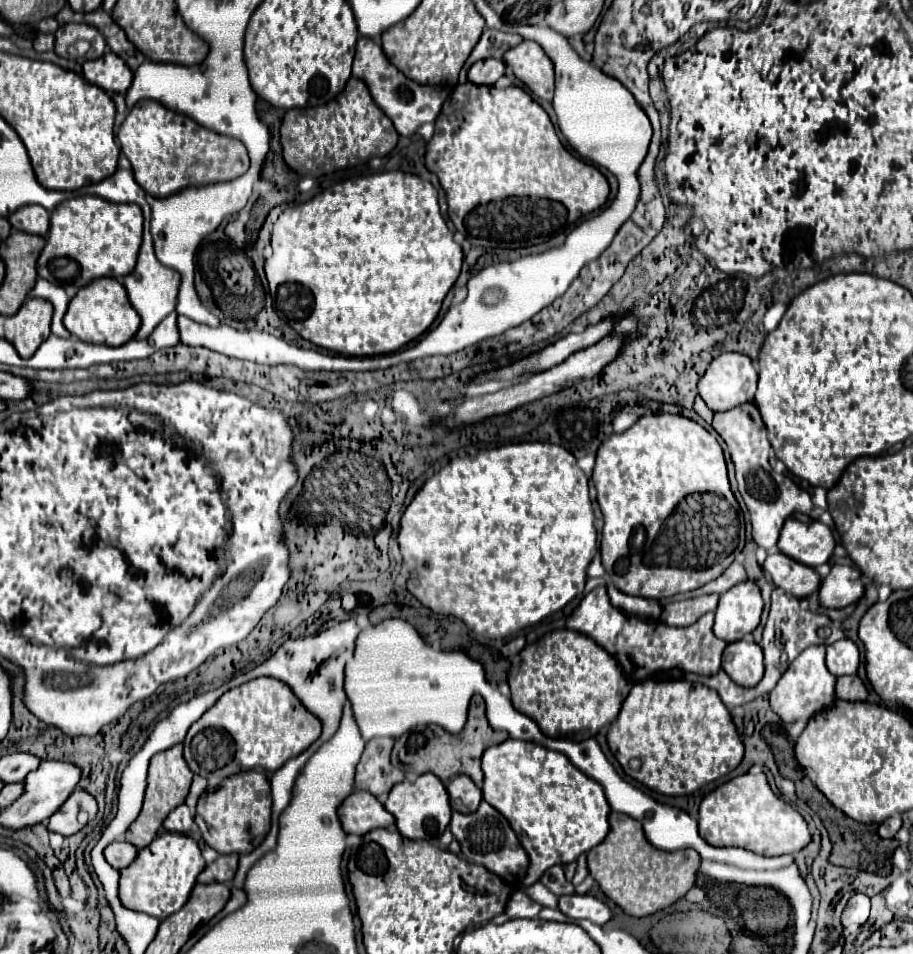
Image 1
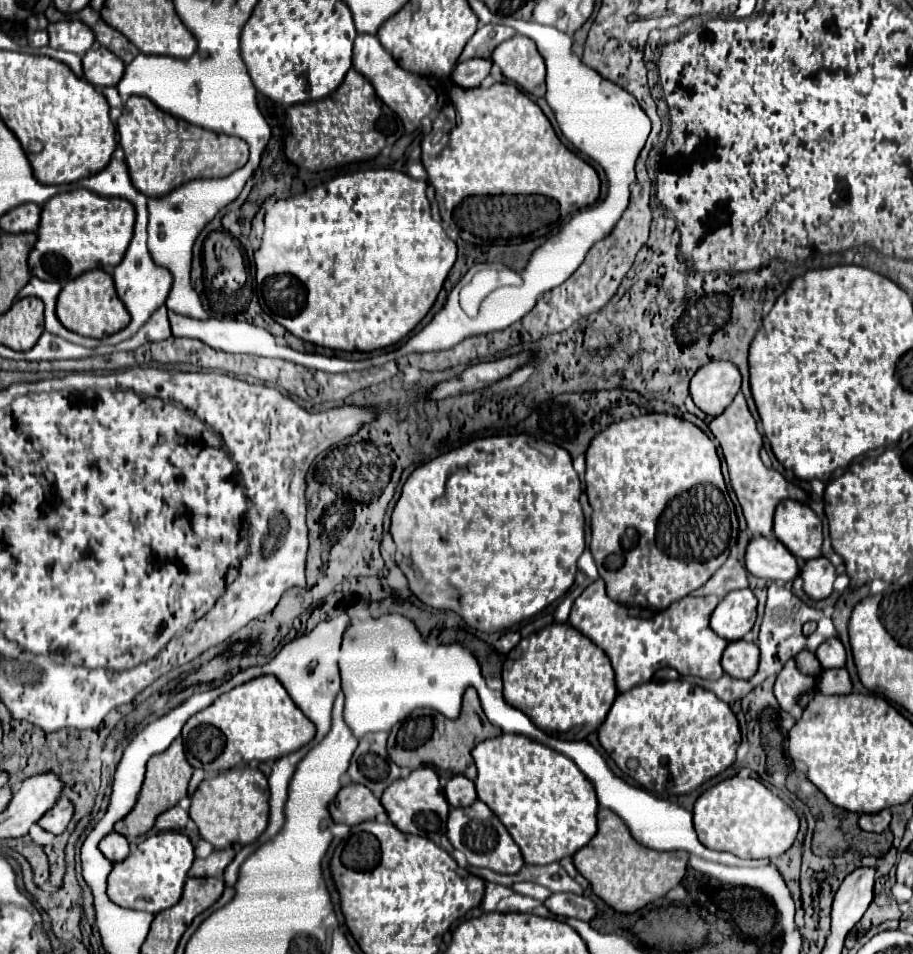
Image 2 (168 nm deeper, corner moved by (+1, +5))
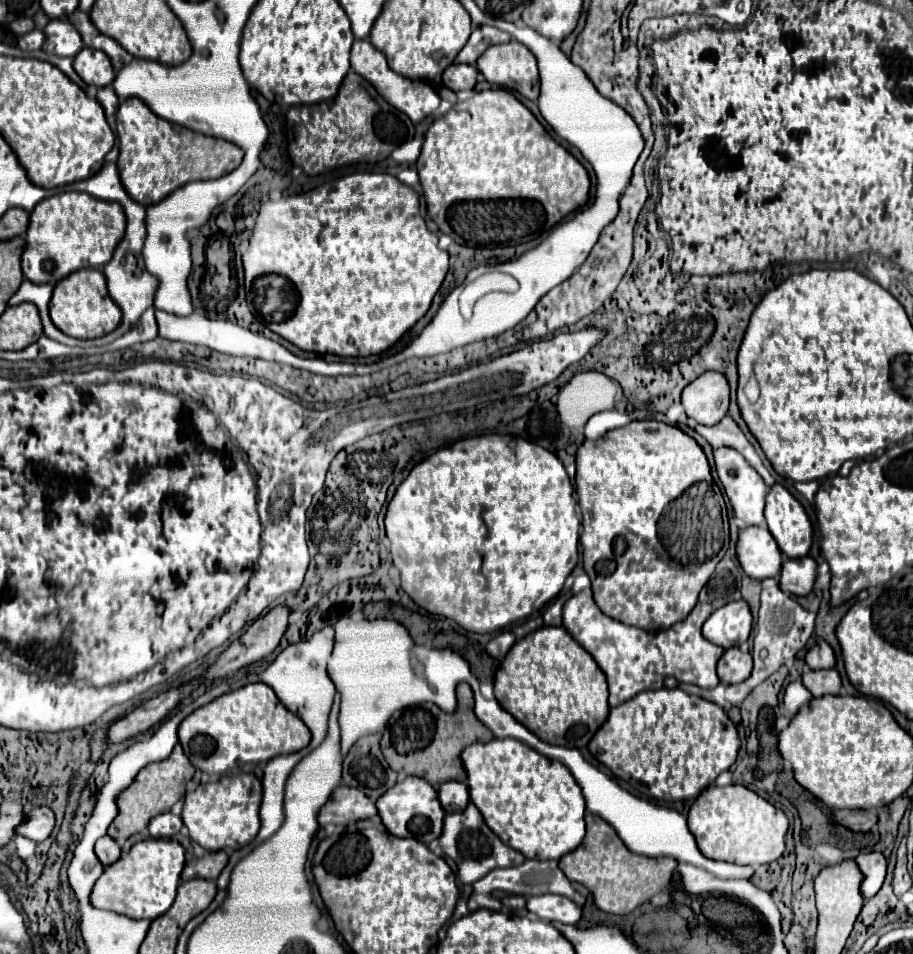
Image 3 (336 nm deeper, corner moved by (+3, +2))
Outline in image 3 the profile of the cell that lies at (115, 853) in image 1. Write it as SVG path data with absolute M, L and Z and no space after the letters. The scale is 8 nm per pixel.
M103 836L103 838L99 838L97 844L95 844L95 854L97 854L97 858L101 860L101 864L109 866L109 864L113 864L113 862L119 860L121 848L119 848L119 844L117 844L113 838Z

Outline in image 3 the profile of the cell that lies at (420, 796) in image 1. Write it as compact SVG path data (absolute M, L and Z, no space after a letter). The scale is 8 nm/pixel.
M407 776L403 782L397 782L395 788L389 788L377 800L377 810L379 810L379 816L381 816L383 824L387 826L387 830L395 836L415 838L423 844L429 844L431 840L441 836L445 810L441 808L437 790L427 780L423 780L419 776Z

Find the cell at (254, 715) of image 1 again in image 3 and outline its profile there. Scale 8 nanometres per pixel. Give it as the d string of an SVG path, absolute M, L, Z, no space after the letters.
M263 682L247 684L215 698L211 704L191 712L191 716L187 716L179 726L179 742L191 764L213 776L235 772L239 768L239 754L247 754L247 762L267 762L277 755L303 750L309 740L311 732L303 720L289 712L279 702L271 686Z

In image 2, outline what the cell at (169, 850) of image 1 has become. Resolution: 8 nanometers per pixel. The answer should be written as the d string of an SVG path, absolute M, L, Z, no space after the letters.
M161 831L141 841L125 861L113 865L107 879L107 895L113 903L127 909L147 911L157 915L163 909L173 907L183 893L187 871L195 859L191 841L183 833Z

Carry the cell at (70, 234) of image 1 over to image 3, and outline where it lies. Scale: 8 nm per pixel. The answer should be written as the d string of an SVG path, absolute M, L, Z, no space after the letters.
M63 192L55 194L51 198L41 200L29 218L29 230L27 230L27 246L21 258L21 268L25 278L29 278L35 284L57 284L69 274L81 270L81 268L103 268L113 258L115 248L125 236L125 212L117 202L97 200L85 192Z

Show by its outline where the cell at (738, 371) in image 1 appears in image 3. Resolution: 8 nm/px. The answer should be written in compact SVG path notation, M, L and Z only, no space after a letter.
M707 370L681 394L687 416L699 424L717 424L729 408L729 382L721 372Z

